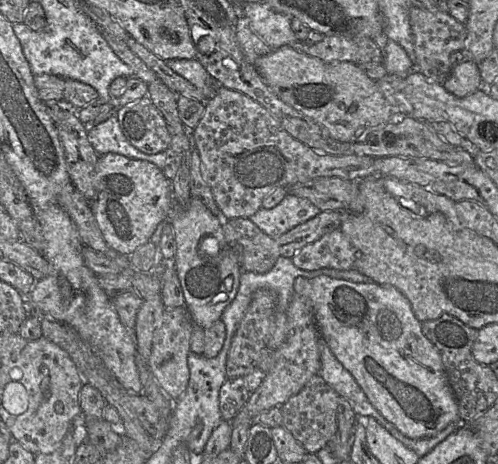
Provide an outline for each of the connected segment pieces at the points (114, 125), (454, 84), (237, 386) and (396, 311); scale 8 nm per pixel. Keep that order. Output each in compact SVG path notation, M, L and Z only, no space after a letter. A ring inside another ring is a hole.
M116 115L95 126L88 127L87 138L99 156L116 153L131 159L151 162L161 170L165 165L165 151L149 155L136 149L127 141Z
M466 57L463 62L452 67L442 86L457 97L465 97L481 89L482 79L478 64Z
M227 377L219 390L219 408L221 417L231 422L249 399L243 377Z
M328 276L311 278L310 283L312 286L311 299L314 306L314 316L320 339L329 347L332 354L344 368L351 373L370 403L388 422L392 423L405 436L412 439L421 439L435 436L449 424L460 421L458 404L450 387L441 355L434 344L422 333L422 323L415 317L410 302L399 290L389 285L380 285L371 281L368 283L354 283Z

